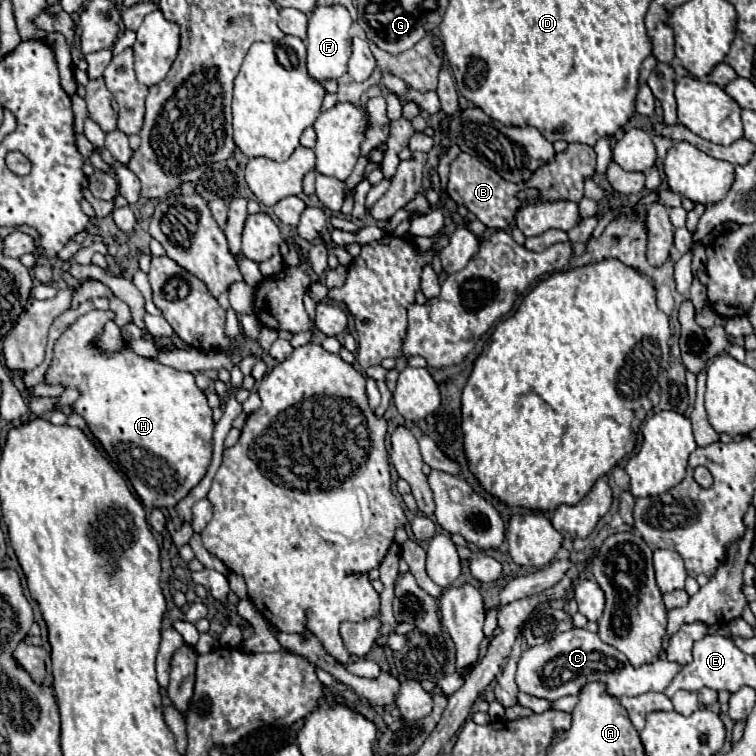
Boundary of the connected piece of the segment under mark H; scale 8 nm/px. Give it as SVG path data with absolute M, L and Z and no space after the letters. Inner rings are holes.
M92 309L70 325L54 343L54 359L44 375L44 383L62 385L64 389L76 387L80 397L72 403L72 411L84 417L90 433L100 441L114 467L126 475L142 505L148 509L172 509L206 475L212 459L212 409L208 407L206 395L196 387L192 373L140 357L130 345L122 345L118 351L104 351L96 345L108 321L114 321L114 311Z

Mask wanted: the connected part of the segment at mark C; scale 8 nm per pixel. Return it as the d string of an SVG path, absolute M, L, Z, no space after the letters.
M570 629L522 653L518 661L518 671L516 671L516 685L522 693L556 701L564 695L578 695L584 685L600 681L606 685L608 695L620 701L620 697L624 695L664 691L678 671L680 671L680 665L670 663L668 659L656 659L652 663L632 667L626 655L622 655L616 647L604 643L598 637L598 633L592 633L588 629Z

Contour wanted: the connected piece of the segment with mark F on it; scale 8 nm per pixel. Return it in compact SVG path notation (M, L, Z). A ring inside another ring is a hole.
M330 5L330 7L316 7L308 17L308 37L306 37L306 49L308 49L308 75L316 81L326 79L338 79L346 73L346 63L350 59L352 51L352 39L350 39L350 27L352 17L346 7L342 5Z

